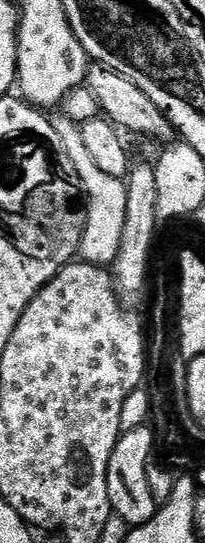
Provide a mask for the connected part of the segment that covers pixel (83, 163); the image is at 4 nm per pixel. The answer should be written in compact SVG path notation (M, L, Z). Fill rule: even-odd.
M55 113L50 115L53 132L57 132L57 136L61 136L61 144L65 144L65 153L69 155L69 160L73 160L73 168L77 168L77 176L81 176L83 193L87 200L87 223L79 245L79 254L84 262L92 262L95 266L106 267L108 264L114 263L121 248L121 234L125 228L127 188L124 179L109 176L105 172L101 172L101 168L97 168L96 162L85 145L85 139L81 137L82 125L68 118L66 113Z

